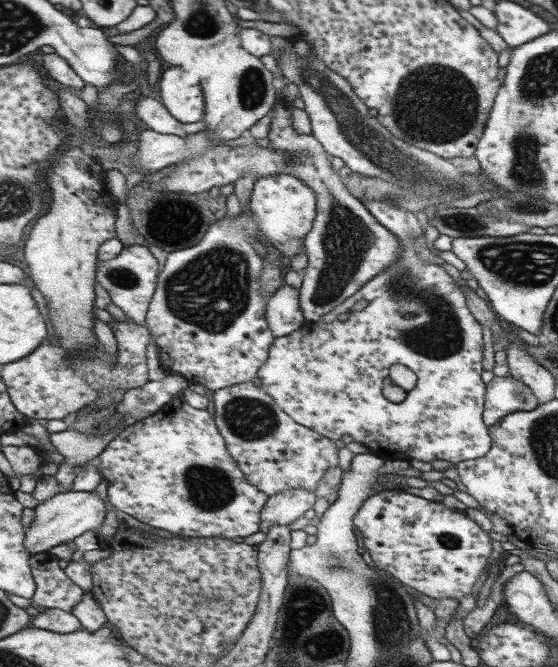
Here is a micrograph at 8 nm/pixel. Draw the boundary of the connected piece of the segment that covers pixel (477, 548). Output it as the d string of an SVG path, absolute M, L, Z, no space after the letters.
M381 491L368 498L356 514L355 525L364 537L365 552L370 554L377 568L430 598L460 600L466 594L472 594L470 590L474 582L478 582L478 574L484 574L484 568L492 556L492 540L474 520L462 512L450 510L442 502L431 502L402 491Z

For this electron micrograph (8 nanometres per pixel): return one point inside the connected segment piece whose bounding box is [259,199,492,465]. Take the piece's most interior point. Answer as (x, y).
(418, 317)

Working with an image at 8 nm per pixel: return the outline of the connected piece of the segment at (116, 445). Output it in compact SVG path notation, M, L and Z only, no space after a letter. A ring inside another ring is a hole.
M183 393L174 396L158 414L133 424L116 436L101 454L99 462L110 483L111 502L138 521L196 538L240 538L262 530L260 512L267 506L270 496L248 481L247 474L232 456L216 417L207 409L188 404Z

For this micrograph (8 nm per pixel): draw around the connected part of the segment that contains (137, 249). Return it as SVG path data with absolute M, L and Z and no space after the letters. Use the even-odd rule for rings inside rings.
M129 245L114 260L100 262L98 280L113 296L114 303L141 325L147 326L150 304L158 290L160 280L160 259L146 245Z

